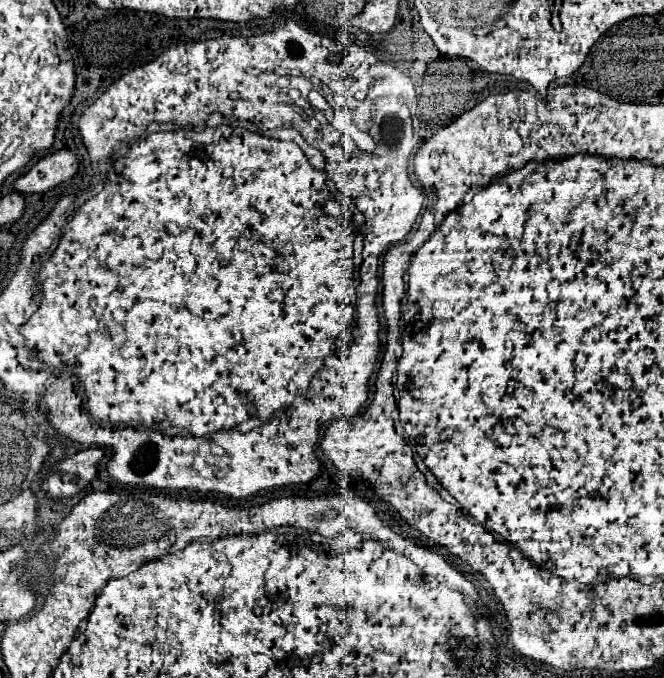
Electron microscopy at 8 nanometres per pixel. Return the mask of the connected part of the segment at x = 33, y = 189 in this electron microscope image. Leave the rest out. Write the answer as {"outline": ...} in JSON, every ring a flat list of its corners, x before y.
{"outline":[[55,151,51,155,41,157,31,171,15,181,15,189,19,193,45,193,65,181,69,181,77,173,77,159,69,151]]}

